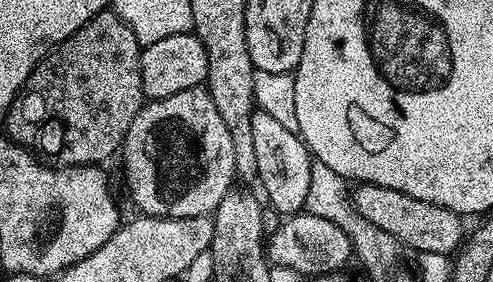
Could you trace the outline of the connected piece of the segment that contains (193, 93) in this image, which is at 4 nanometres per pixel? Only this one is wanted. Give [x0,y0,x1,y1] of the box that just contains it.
[121,86,236,218]

